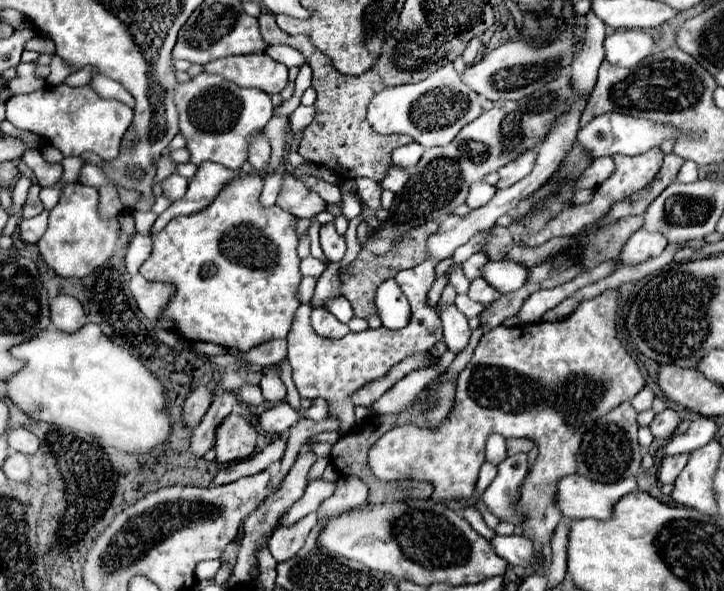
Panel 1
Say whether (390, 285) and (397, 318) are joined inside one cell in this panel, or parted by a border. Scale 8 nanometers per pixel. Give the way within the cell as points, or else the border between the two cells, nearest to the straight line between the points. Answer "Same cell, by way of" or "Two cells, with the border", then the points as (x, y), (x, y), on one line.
Same cell, by way of (393, 310)

